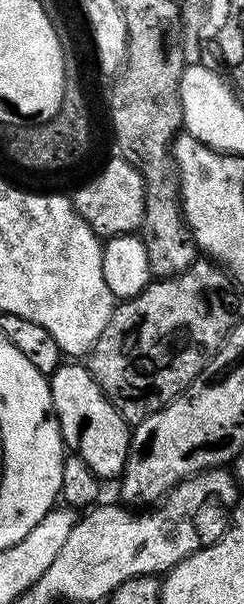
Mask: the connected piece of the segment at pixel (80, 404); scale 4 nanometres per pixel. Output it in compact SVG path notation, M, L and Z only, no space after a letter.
M64 361L49 377L51 384L51 405L55 419L59 422L59 432L66 450L77 454L95 476L101 481L118 480L125 469L127 454L131 448L132 428L122 413L99 388L91 372L79 361Z

